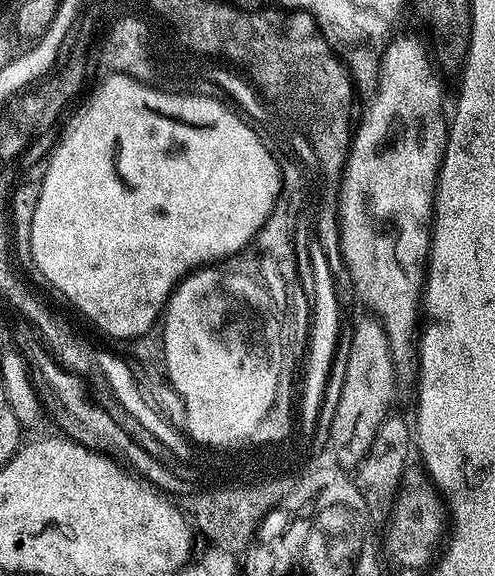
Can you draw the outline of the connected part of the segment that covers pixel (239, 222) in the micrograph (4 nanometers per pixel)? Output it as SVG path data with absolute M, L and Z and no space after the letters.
M119 74L104 79L93 91L85 97L86 105L77 109L80 118L76 124L64 128L61 142L53 145L53 157L48 164L50 169L40 176L42 193L40 202L36 202L36 214L32 214L29 259L34 260L35 266L46 275L47 282L55 284L62 291L63 298L75 304L100 331L131 342L159 323L171 292L183 277L236 255L254 239L278 201L282 176L262 136L229 103L217 100L213 95L206 102L176 102L175 96L154 96L152 90L133 86L131 79Z

